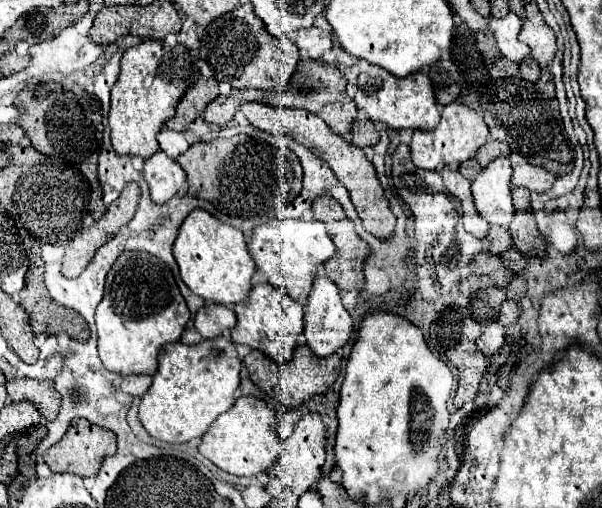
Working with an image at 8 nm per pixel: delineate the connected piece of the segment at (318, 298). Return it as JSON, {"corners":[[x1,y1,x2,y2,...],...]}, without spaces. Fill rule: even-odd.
{"corners":[[317,277,313,283,313,291,309,295,309,305,305,311,305,339,311,351,317,357,329,357,333,355,339,347,347,345,353,337,353,319,347,313,347,309,341,303,341,295,337,285,331,279]]}

